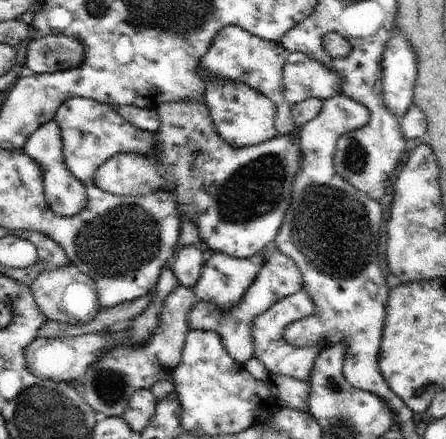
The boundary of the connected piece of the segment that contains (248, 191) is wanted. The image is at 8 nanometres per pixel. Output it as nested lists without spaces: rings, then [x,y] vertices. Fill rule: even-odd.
[[[204,96],[198,100],[174,100],[161,104],[157,113],[156,152],[152,156],[142,156],[140,152],[118,152],[96,169],[94,184],[110,194],[130,197],[172,192],[178,202],[178,212],[196,224],[201,242],[210,250],[240,260],[260,254],[268,243],[276,240],[290,208],[292,184],[304,158],[298,136],[277,133],[260,144],[234,148],[216,132]],[[188,140],[205,141],[194,149],[196,155],[191,166],[188,164]],[[197,188],[204,188],[210,194],[210,204],[204,214],[192,218],[192,195]]]

